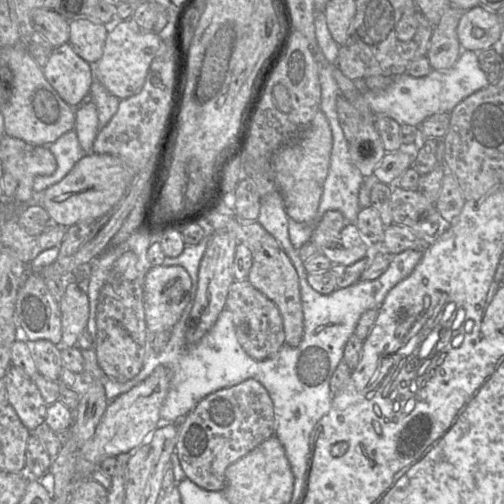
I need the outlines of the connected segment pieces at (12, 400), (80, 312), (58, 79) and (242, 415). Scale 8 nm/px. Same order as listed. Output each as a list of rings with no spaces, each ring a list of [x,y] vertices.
[[[10,366],[5,375],[5,386],[9,403],[30,432],[45,423],[48,405],[37,386],[22,370]]]
[[[70,282],[59,301],[62,324],[63,347],[75,347],[79,335],[87,329],[89,299],[87,293],[76,282]]]
[[[70,43],[54,48],[42,69],[50,85],[70,106],[77,106],[90,92],[94,66],[83,60]]]
[[[251,378],[200,400],[178,423],[175,451],[187,478],[200,488],[222,492],[228,466],[274,434],[274,407],[270,395],[259,381]]]

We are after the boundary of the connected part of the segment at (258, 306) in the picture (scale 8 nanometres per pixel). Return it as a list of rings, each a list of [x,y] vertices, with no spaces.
[[[247,279],[234,281],[228,291],[225,309],[232,314],[236,337],[243,350],[253,359],[265,360],[285,345],[282,316],[276,304],[257,290]]]

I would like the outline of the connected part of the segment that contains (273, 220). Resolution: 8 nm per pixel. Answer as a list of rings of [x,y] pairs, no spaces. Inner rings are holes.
[[[274,190],[261,197],[261,206],[257,221],[268,231],[283,247],[292,261],[299,280],[307,279],[304,262],[299,256],[299,249],[296,249],[289,238],[288,221],[284,200],[279,190]]]

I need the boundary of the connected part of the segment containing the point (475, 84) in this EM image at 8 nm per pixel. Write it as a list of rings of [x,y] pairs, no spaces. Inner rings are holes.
[[[463,49],[455,64],[448,69],[433,69],[424,77],[412,77],[407,73],[398,74],[383,90],[368,89],[364,80],[352,81],[375,115],[390,117],[400,125],[409,124],[416,127],[433,114],[450,113],[465,98],[489,85],[487,73],[480,67],[478,52],[466,49]]]

